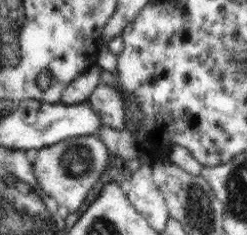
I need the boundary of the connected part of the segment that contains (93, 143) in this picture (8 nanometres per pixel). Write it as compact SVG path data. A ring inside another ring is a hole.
M84 135L69 137L67 140L35 151L32 154L32 164L40 187L47 195L54 197L58 204L65 205L68 213L72 213L98 185L102 172L110 166L110 155L109 149L102 140L96 136Z

